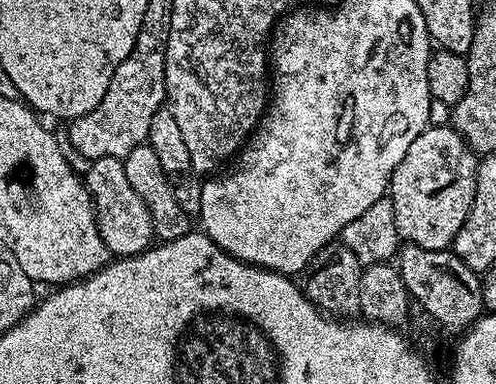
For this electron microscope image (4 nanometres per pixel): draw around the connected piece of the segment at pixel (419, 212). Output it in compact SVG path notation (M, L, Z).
M430 125L421 131L419 137L411 141L411 149L407 149L403 161L395 165L395 173L389 182L387 198L395 209L395 229L398 240L419 249L432 251L452 248L463 221L467 221L467 213L475 197L478 162L478 156L452 125L445 125L445 127Z

